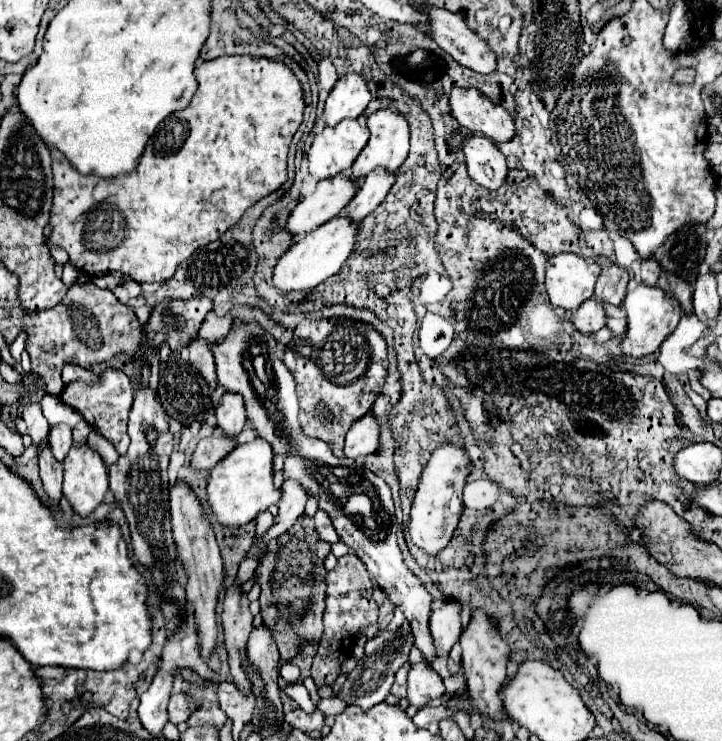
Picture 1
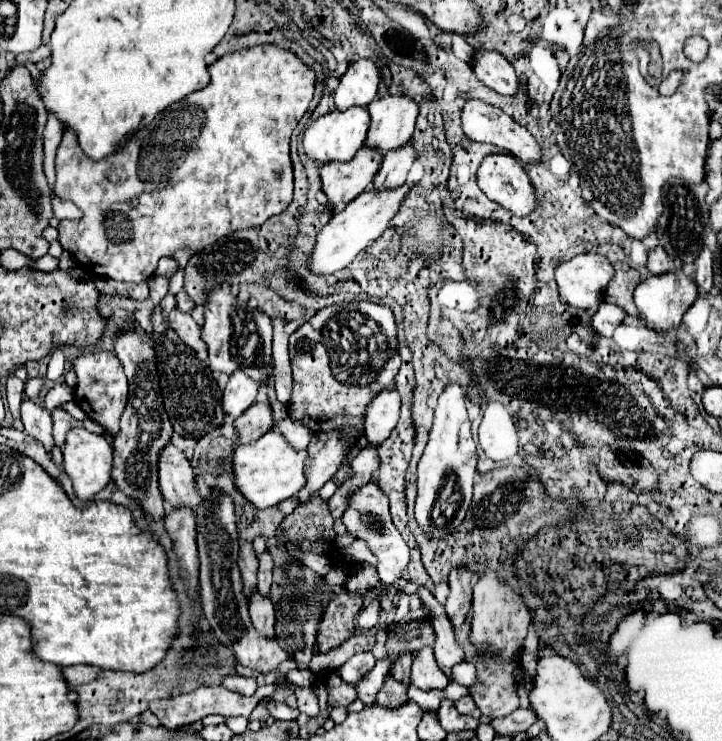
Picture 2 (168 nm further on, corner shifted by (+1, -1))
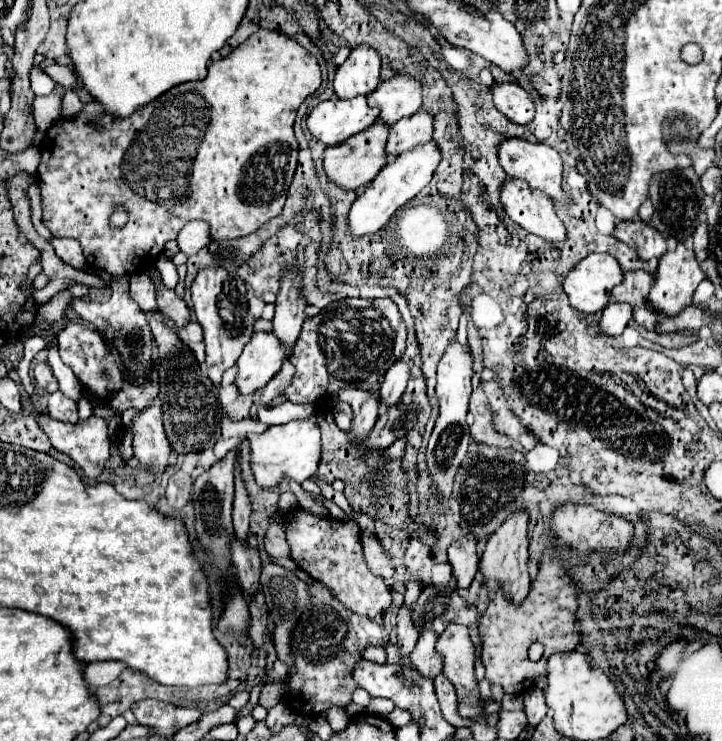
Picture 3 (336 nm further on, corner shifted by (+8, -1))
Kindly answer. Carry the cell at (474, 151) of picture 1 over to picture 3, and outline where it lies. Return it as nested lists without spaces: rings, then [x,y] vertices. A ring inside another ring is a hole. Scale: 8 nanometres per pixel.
[[[508,177],[500,187],[500,203],[508,217],[526,231],[548,241],[562,241],[566,237],[564,225],[554,213],[552,201],[544,193],[538,193],[538,189],[530,189],[526,181]]]

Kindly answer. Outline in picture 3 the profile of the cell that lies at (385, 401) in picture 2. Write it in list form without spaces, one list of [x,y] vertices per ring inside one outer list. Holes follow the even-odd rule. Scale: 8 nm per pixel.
[[[396,361],[384,375],[384,381],[380,385],[380,397],[382,397],[382,405],[390,407],[390,405],[398,405],[400,397],[406,389],[406,381],[410,377],[410,369],[404,361]]]

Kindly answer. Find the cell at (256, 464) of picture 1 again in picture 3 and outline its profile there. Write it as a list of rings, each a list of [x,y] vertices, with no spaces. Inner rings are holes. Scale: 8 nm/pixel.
[[[308,417],[304,421],[290,421],[286,425],[268,427],[264,433],[248,435],[250,441],[250,469],[256,483],[262,489],[278,487],[286,477],[296,483],[304,483],[310,479],[320,461],[320,427],[316,417]]]

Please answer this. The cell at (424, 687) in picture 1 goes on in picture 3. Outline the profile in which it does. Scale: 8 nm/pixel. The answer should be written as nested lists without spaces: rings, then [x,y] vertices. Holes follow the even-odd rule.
[[[426,629],[422,631],[414,651],[410,653],[410,661],[412,661],[412,667],[418,669],[418,673],[422,673],[424,677],[430,677],[430,679],[436,679],[436,675],[442,671],[442,657],[436,653],[434,645],[436,645],[436,633]]]

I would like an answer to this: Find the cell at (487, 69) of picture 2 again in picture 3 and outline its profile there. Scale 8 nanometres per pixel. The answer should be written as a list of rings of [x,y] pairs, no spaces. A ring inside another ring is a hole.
[[[494,83],[490,89],[494,105],[518,125],[526,125],[534,117],[534,105],[528,93],[518,83]]]

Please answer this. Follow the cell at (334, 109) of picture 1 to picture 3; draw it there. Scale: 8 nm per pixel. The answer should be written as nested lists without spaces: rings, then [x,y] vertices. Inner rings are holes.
[[[372,47],[352,49],[344,65],[336,69],[334,91],[338,99],[370,95],[380,85],[380,57]]]

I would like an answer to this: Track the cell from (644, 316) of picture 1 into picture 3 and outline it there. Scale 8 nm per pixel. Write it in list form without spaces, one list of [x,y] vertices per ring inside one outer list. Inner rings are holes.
[[[678,243],[676,251],[660,257],[658,269],[654,273],[654,283],[648,293],[648,303],[650,303],[652,311],[662,313],[666,317],[676,317],[682,309],[686,309],[690,305],[692,295],[694,295],[696,287],[700,285],[700,281],[704,281],[704,273],[700,269],[694,253],[690,249],[686,249],[682,243]]]

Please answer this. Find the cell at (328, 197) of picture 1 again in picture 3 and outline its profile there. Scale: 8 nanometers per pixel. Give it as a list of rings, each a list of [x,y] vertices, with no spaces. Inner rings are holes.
[[[374,123],[366,131],[362,131],[354,137],[350,137],[348,141],[344,141],[344,145],[336,145],[336,147],[326,149],[324,151],[326,177],[344,191],[354,191],[356,195],[362,193],[362,189],[372,181],[372,177],[378,175],[378,169],[382,169],[386,165],[386,153],[384,153],[386,137],[388,137],[386,125]]]

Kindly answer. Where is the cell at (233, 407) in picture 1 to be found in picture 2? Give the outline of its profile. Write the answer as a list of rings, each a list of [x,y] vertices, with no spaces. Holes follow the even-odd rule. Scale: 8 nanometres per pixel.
[[[237,369],[231,377],[229,383],[223,391],[223,409],[227,415],[231,417],[239,417],[249,405],[253,405],[257,391],[259,391],[257,381],[253,381],[251,377],[247,377],[241,369]]]

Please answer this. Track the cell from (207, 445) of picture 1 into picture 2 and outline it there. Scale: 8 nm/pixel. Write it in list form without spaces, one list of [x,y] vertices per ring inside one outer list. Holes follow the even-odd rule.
[[[259,401],[253,403],[243,415],[235,419],[235,429],[239,431],[237,445],[241,443],[253,443],[257,437],[265,435],[273,427],[273,411],[271,411],[271,401]]]

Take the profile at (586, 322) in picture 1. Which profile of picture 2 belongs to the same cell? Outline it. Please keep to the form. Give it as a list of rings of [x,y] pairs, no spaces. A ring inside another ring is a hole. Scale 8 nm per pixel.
[[[601,303],[599,311],[593,315],[591,319],[591,325],[593,325],[593,331],[603,335],[603,337],[613,337],[613,331],[621,325],[621,321],[625,319],[625,311],[617,305],[611,305],[611,303]]]

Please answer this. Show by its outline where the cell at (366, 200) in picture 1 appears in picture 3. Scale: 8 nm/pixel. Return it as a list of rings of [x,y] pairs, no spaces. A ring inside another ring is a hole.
[[[418,111],[412,117],[398,121],[390,127],[390,135],[386,141],[386,157],[392,161],[398,153],[406,149],[414,149],[414,145],[424,145],[432,139],[432,115],[428,111]]]

